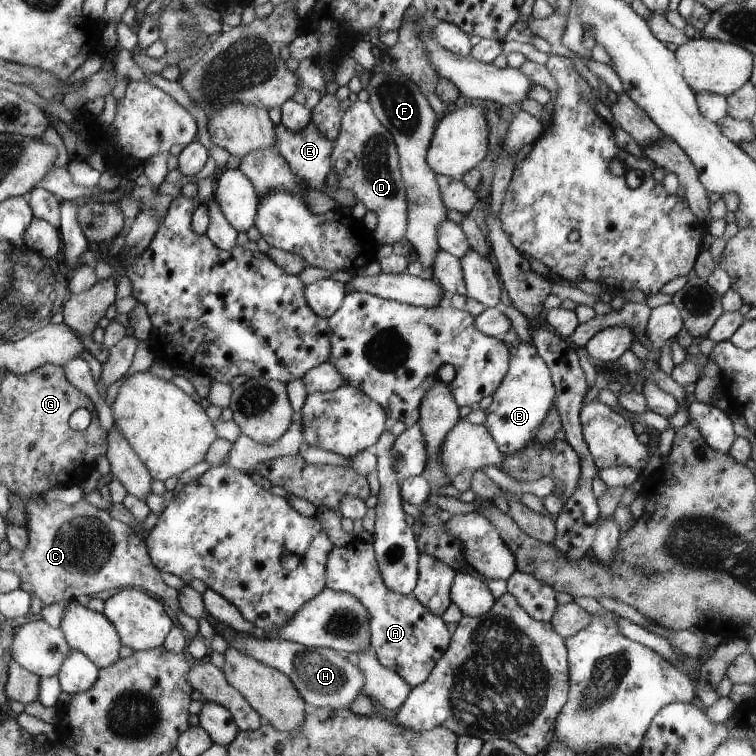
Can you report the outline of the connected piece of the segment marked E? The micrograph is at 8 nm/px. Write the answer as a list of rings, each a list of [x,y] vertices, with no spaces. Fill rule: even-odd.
[[[310,121],[310,124],[306,128],[299,131],[292,132],[288,128],[280,123],[276,125],[276,144],[278,144],[277,152],[281,158],[290,166],[290,169],[296,177],[302,178],[306,184],[307,189],[314,190],[314,192],[322,192],[324,190],[324,184],[326,184],[326,176],[330,174],[330,170],[333,170],[332,164],[330,164],[330,152],[332,151],[332,142],[316,128],[316,124]]]

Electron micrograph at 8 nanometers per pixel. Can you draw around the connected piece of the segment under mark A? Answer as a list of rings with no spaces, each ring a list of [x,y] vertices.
[[[352,539],[342,548],[332,548],[327,561],[327,588],[352,594],[362,602],[368,610],[370,647],[384,667],[402,676],[413,689],[431,677],[436,662],[452,644],[452,634],[440,615],[428,611],[412,594],[397,594],[387,588],[371,543]]]

